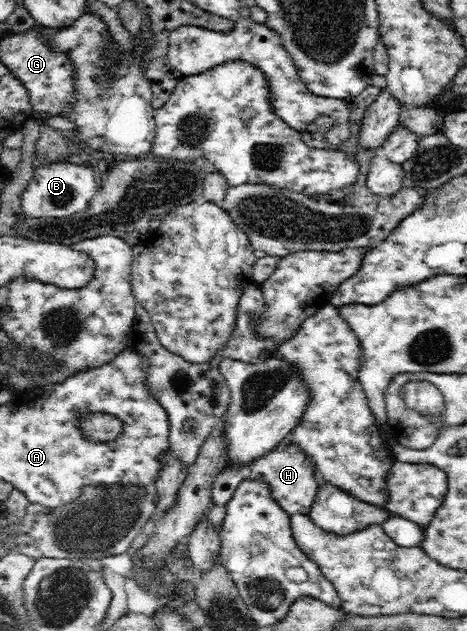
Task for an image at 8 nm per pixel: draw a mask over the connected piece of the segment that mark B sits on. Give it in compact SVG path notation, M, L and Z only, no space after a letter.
M57 161L56 163L48 163L48 165L42 165L38 169L33 169L32 179L29 181L27 188L21 195L21 208L22 215L28 217L68 217L68 215L74 215L74 213L80 213L88 207L90 199L94 197L98 190L98 186L95 180L96 169L89 166L78 165L71 162L64 163L63 161Z

